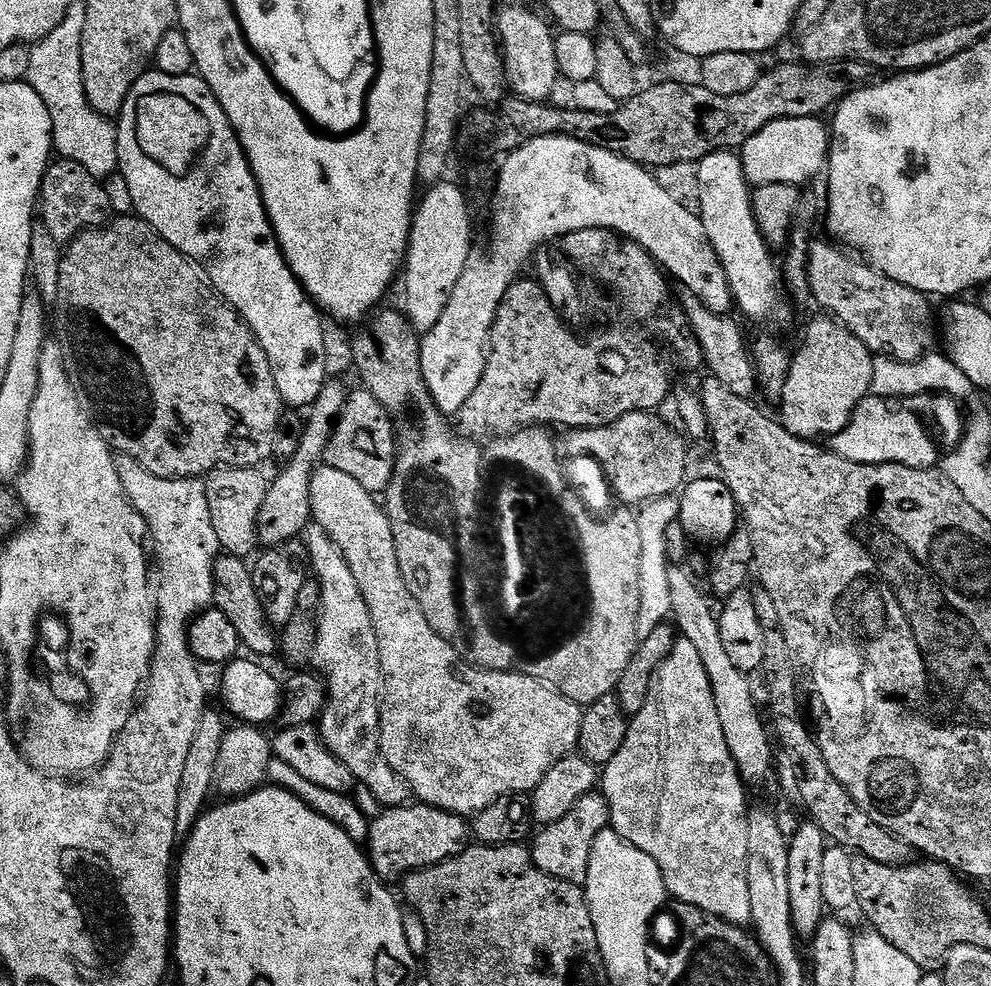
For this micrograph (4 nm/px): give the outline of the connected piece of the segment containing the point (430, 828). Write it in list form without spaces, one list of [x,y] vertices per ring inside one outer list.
[[[409,802],[400,808],[385,808],[381,816],[368,825],[368,843],[366,855],[372,862],[372,868],[377,876],[385,882],[399,881],[409,872],[416,872],[419,868],[429,868],[443,860],[454,858],[470,847],[470,824],[465,817],[457,812],[447,812],[423,802]]]

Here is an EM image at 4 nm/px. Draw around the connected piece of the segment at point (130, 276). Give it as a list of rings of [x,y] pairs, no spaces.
[[[135,214],[113,219],[102,228],[83,232],[67,245],[61,262],[61,281],[54,305],[54,336],[64,355],[64,365],[70,382],[78,394],[78,402],[87,410],[97,428],[104,432],[104,440],[119,455],[137,460],[150,474],[167,480],[191,480],[207,477],[217,468],[260,468],[263,460],[272,456],[276,448],[276,431],[280,428],[282,401],[270,362],[248,328],[248,323],[235,308],[212,287],[210,278],[195,262],[187,260],[166,238],[162,238],[147,222]]]

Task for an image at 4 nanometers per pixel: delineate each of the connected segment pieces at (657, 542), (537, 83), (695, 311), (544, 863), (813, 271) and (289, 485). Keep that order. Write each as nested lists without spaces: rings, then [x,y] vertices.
[[[675,495],[649,500],[639,509],[636,521],[642,534],[642,574],[640,575],[640,609],[638,610],[637,641],[650,638],[654,626],[669,619],[672,603],[670,602],[670,561],[666,554],[666,526],[680,519],[680,501]]]
[[[501,7],[496,18],[496,31],[500,33],[500,50],[504,53],[507,87],[511,91],[513,88],[519,99],[548,102],[553,99],[552,91],[556,88],[560,67],[556,61],[556,36],[549,21],[540,16],[535,16],[528,8]]]
[[[685,295],[682,303],[690,326],[702,346],[707,371],[714,378],[718,378],[718,382],[722,382],[726,390],[738,394],[738,398],[752,400],[758,392],[756,364],[752,360],[749,341],[744,341],[743,330],[731,320],[731,315],[710,310],[694,295]]]
[[[599,791],[588,792],[582,798],[578,798],[578,802],[574,802],[570,814],[558,818],[558,822],[543,825],[535,833],[530,844],[532,860],[538,866],[538,870],[559,880],[583,886],[586,874],[590,870],[590,850],[594,846],[594,838],[598,838],[598,834],[603,828],[609,827],[609,824],[610,806],[606,798]]]
[[[816,238],[812,241],[808,263],[811,299],[817,300],[831,319],[839,320],[876,356],[914,362],[929,355],[933,351],[932,343],[938,340],[938,324],[928,305],[931,304],[929,297],[902,282],[894,282],[894,278],[886,278],[886,274],[871,264],[828,240]]]
[[[325,379],[324,388],[318,398],[310,405],[307,413],[308,425],[300,436],[300,445],[292,456],[292,461],[277,474],[269,483],[266,498],[262,498],[262,510],[258,514],[258,540],[261,545],[271,546],[281,544],[286,540],[295,540],[303,533],[312,520],[312,507],[310,506],[310,482],[312,473],[321,467],[324,452],[332,437],[334,422],[344,414],[344,407],[348,401],[349,385],[340,380]]]

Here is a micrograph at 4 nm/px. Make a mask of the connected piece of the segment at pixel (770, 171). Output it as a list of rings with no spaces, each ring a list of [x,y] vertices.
[[[811,116],[810,118],[786,118],[778,122],[770,122],[750,142],[746,142],[739,149],[740,161],[744,164],[744,176],[749,185],[795,184],[804,186],[807,180],[825,171],[828,163],[828,149],[830,147],[830,128],[823,119]]]

